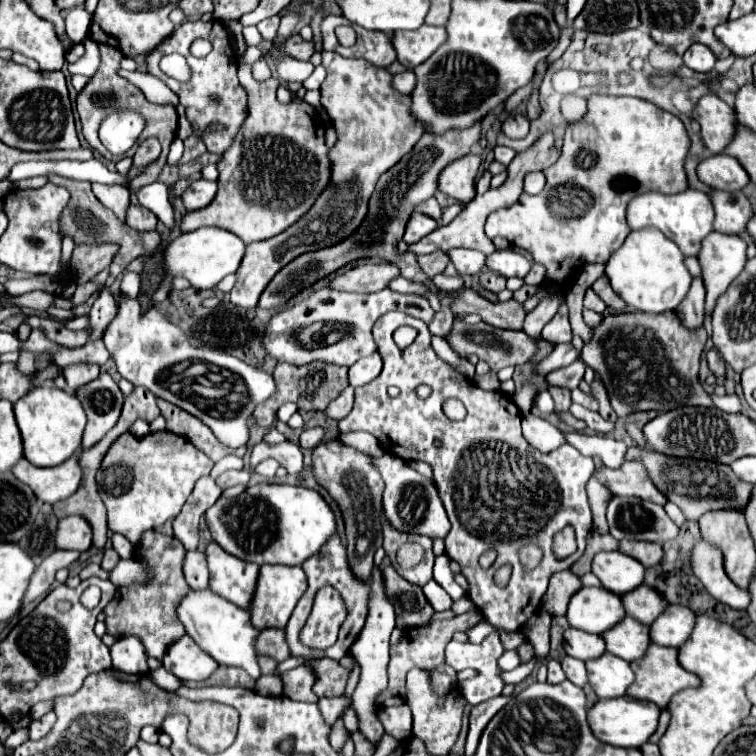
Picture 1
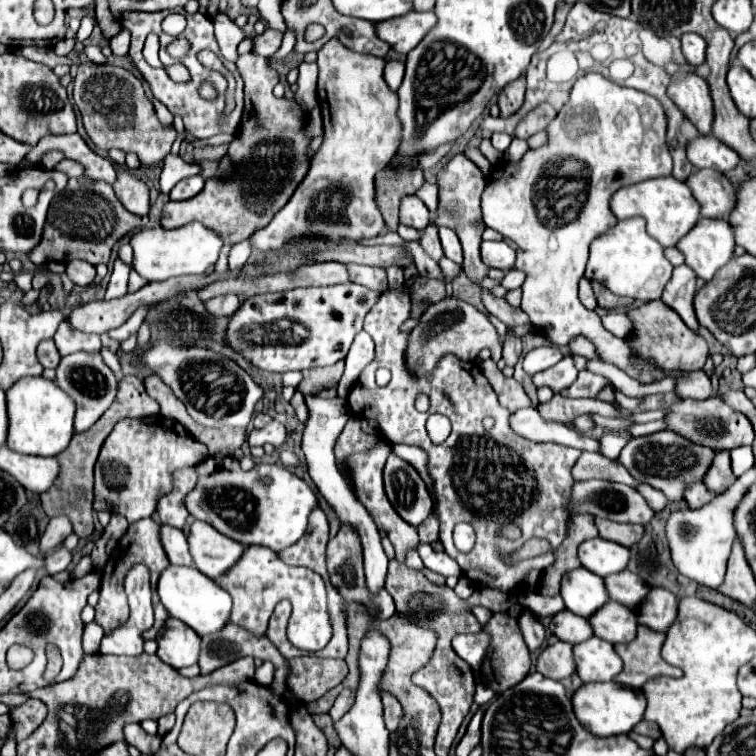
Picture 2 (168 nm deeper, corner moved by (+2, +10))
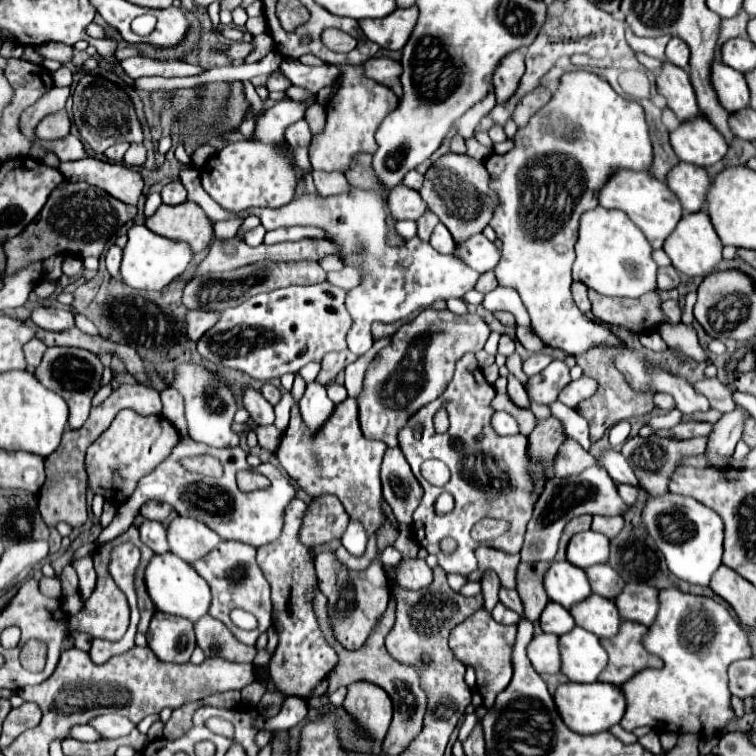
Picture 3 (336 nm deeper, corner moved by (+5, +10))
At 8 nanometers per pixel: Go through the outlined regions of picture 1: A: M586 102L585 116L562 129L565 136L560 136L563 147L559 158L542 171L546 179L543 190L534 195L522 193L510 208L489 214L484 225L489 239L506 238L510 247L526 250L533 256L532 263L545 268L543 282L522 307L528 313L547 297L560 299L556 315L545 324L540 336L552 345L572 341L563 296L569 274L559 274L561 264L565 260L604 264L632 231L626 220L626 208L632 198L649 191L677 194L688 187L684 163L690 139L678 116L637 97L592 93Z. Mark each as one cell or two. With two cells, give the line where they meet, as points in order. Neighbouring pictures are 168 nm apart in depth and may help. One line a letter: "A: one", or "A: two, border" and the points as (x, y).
A: one

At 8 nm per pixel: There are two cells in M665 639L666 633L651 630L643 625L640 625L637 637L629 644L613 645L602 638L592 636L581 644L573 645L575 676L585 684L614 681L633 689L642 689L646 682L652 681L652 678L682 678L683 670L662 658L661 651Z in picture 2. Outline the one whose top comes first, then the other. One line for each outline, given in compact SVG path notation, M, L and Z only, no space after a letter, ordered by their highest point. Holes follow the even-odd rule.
M640 625L637 637L629 644L614 645L623 661L623 670L614 682L633 689L642 689L652 678L682 678L683 670L662 658L662 646L666 633L657 632Z
M592 636L589 640L573 645L577 680L583 683L611 682L623 670L623 661L614 645Z

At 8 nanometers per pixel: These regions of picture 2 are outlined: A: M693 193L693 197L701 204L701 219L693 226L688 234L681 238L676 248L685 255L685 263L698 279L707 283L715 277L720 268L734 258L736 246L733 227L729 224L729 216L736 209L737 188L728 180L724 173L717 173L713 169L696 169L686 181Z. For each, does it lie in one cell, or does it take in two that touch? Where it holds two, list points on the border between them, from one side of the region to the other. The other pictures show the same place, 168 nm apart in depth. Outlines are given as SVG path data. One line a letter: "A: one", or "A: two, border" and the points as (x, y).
A: two, border (701, 217), (719, 218), (727, 221)

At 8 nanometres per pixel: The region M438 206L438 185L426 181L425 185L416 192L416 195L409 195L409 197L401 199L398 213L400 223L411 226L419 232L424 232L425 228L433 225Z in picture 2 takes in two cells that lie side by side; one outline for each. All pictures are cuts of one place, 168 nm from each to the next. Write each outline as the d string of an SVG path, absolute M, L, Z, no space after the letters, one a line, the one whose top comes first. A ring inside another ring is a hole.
M426 181L425 185L416 192L416 195L427 206L432 219L436 219L439 206L438 185Z
M417 195L403 197L398 214L402 225L411 226L411 228L419 232L424 232L425 228L433 225L433 219L429 213L429 209Z

